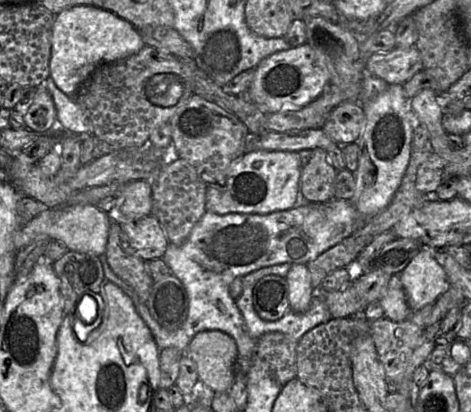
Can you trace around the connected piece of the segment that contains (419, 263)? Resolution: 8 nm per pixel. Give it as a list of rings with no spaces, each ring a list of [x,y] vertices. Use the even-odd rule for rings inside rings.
[[[428,248],[420,250],[399,276],[412,311],[434,303],[450,285],[444,268]]]

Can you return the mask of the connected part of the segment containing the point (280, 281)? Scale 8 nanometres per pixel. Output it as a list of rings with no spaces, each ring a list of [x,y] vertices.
[[[277,275],[261,278],[253,289],[253,305],[264,321],[280,319],[289,310],[286,279]]]

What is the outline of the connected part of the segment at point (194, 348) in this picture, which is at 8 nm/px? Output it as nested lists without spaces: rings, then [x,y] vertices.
[[[219,330],[200,331],[185,353],[196,364],[198,380],[211,391],[229,390],[237,371],[237,347],[232,337]]]

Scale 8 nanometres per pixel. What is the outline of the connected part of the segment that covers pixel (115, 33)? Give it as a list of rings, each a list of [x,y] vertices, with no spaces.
[[[95,6],[69,7],[55,15],[50,77],[62,92],[74,97],[97,67],[125,59],[144,46],[138,30],[113,12]]]

